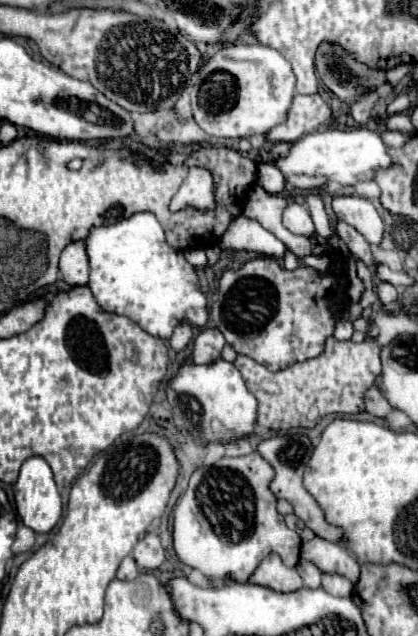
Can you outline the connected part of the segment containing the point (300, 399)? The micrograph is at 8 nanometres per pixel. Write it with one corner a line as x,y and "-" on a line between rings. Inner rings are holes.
329,338
325,344
325,352
313,360
293,364
279,372
269,372
265,366
257,364
249,356
237,356
235,360
237,370
241,372
247,388
257,398
257,426
265,430
289,430
299,426
313,426
319,418
327,414
357,414
363,410
363,394
367,388
375,384
375,378
381,374
381,362
379,362
379,344
377,342
361,342
355,344
351,340
339,342
335,338

